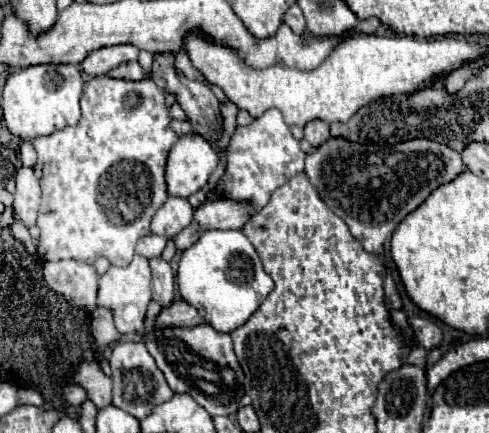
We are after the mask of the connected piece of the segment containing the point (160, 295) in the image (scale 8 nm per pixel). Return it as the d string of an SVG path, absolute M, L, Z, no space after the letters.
M150 258L150 268L152 268L152 298L166 308L174 300L174 274L170 270L170 264L162 258Z

